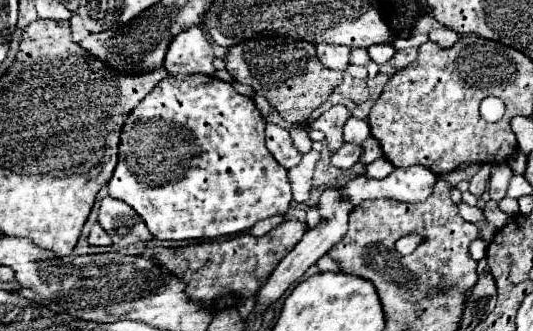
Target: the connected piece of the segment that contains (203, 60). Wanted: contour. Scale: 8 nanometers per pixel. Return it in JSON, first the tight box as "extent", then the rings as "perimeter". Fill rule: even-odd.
{"extent":[164,27,214,75],"perimeter":[[[192,27],[182,35],[176,35],[170,43],[164,59],[164,67],[170,75],[204,73],[214,75],[214,51],[200,27]]]}

